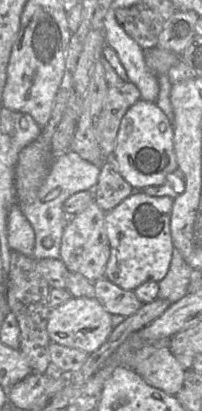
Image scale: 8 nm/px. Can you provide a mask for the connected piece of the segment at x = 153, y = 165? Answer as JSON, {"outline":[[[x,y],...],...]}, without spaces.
{"outline":[[[140,98],[126,111],[116,137],[113,157],[121,175],[135,190],[165,184],[167,175],[178,168],[173,139],[172,124],[155,102]]]}

